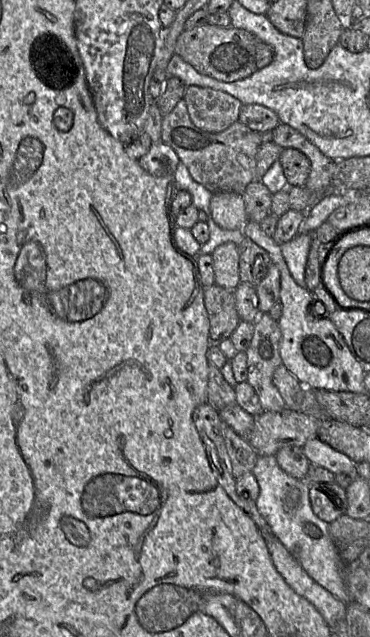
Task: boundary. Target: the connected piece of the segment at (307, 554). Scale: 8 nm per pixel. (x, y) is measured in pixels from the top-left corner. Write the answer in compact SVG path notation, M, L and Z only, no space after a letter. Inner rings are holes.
M258 455L252 473L260 490L255 503L259 513L270 526L272 534L291 552L310 578L347 605L351 601L343 580L345 564L340 558L339 548L329 534L329 524L317 517L311 508L310 482L307 478L296 479L286 474L278 465L274 455ZM291 488L300 491L300 500L296 507L285 508L286 494Z

